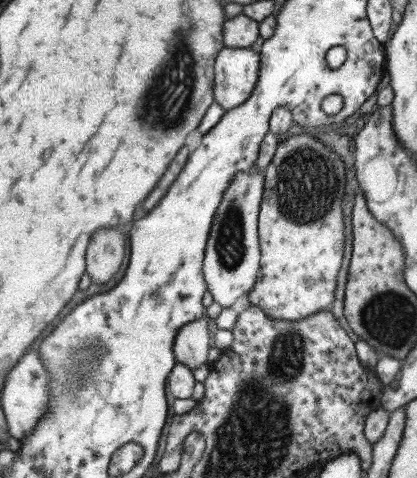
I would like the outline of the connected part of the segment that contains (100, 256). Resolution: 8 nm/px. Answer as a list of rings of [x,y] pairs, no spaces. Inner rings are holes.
[[[100,227],[91,238],[85,251],[85,271],[90,282],[106,283],[120,269],[125,237],[121,227]]]

